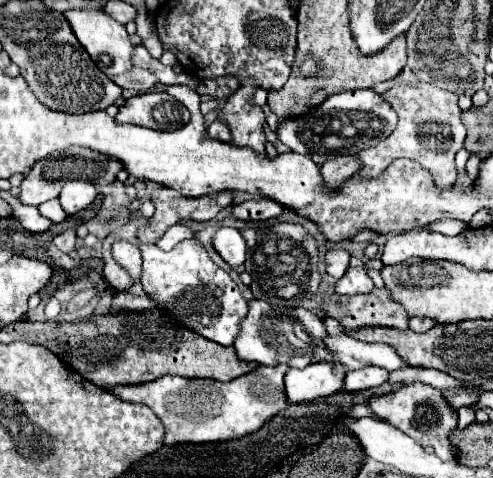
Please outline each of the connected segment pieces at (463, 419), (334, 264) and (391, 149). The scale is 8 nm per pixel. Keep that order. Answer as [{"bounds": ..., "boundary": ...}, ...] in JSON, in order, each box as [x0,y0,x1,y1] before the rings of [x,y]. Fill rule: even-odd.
[{"bounds":[458,406,476,430],"boundary":[[[460,406],[458,408],[458,414],[460,414],[460,418],[458,418],[458,430],[462,430],[462,428],[466,428],[468,424],[472,424],[474,420],[476,420],[476,412],[474,412],[474,406]]]},{"bounds":[324,250,350,278],"boundary":[[[328,250],[324,256],[324,262],[326,262],[326,272],[334,278],[340,278],[340,276],[344,276],[344,272],[348,268],[350,254],[346,250]]]},{"bounds":[356,84,466,188],"boundary":[[[420,84],[416,88],[396,86],[382,96],[396,110],[396,114],[400,116],[400,122],[398,122],[398,128],[386,140],[358,154],[358,158],[364,162],[364,168],[356,176],[376,178],[388,168],[388,164],[392,164],[392,160],[410,158],[420,162],[424,168],[428,168],[440,188],[452,186],[456,182],[454,156],[464,146],[464,140],[466,140],[466,128],[460,122],[462,110],[458,108],[458,96],[432,84]]]}]

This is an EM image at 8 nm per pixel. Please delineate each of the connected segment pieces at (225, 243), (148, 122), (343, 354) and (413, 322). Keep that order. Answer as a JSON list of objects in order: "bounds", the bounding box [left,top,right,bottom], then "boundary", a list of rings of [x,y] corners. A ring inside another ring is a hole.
[{"bounds":[212,226,246,266],"boundary":[[[222,226],[214,238],[212,238],[212,246],[216,248],[216,252],[230,264],[230,266],[240,266],[244,264],[246,258],[246,244],[242,234],[236,228],[226,228]]]},{"bounds":[114,92,190,130],"boundary":[[[146,92],[128,98],[114,120],[118,124],[136,124],[150,130],[178,130],[190,122],[190,112],[166,92]]]},{"bounds":[324,318,408,372],"boundary":[[[324,318],[324,326],[326,326],[326,336],[324,336],[326,350],[348,370],[360,370],[364,366],[380,366],[392,372],[408,366],[404,360],[400,360],[394,348],[386,344],[360,342],[348,336],[344,332],[344,326],[336,318]]]},{"bounds":[408,318,434,332],"boundary":[[[410,318],[408,320],[408,328],[414,332],[426,332],[434,326],[434,322],[430,318]]]}]

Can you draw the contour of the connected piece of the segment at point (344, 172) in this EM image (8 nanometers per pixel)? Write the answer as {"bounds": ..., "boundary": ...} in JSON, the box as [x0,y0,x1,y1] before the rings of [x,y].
{"bounds":[322,156,362,188],"boundary":[[[336,156],[322,164],[322,178],[328,188],[336,188],[346,178],[354,176],[362,168],[356,156]]]}

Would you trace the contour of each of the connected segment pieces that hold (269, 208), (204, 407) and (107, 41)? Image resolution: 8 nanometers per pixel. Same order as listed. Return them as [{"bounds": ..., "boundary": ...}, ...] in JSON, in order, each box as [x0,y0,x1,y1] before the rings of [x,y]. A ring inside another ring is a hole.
[{"bounds":[232,198,282,220],"boundary":[[[260,198],[260,200],[246,200],[242,204],[236,204],[232,208],[234,218],[238,220],[268,220],[278,214],[282,214],[282,206],[276,204],[270,198]]]},{"bounds":[110,364,288,444],"boundary":[[[286,364],[278,366],[256,366],[252,372],[234,378],[230,382],[218,380],[196,380],[196,378],[178,378],[162,376],[154,382],[134,384],[134,386],[116,386],[110,388],[114,396],[124,402],[146,404],[164,424],[164,444],[182,444],[182,442],[220,442],[246,436],[256,432],[266,420],[276,416],[286,408],[284,376],[288,372]]]},{"bounds":[64,10,134,76],"boundary":[[[68,10],[68,12],[64,12],[64,16],[68,18],[78,42],[86,48],[90,58],[96,62],[96,66],[106,76],[122,74],[132,68],[130,56],[132,56],[134,46],[128,40],[128,32],[122,24],[118,24],[114,18],[110,18],[104,10]]]}]

